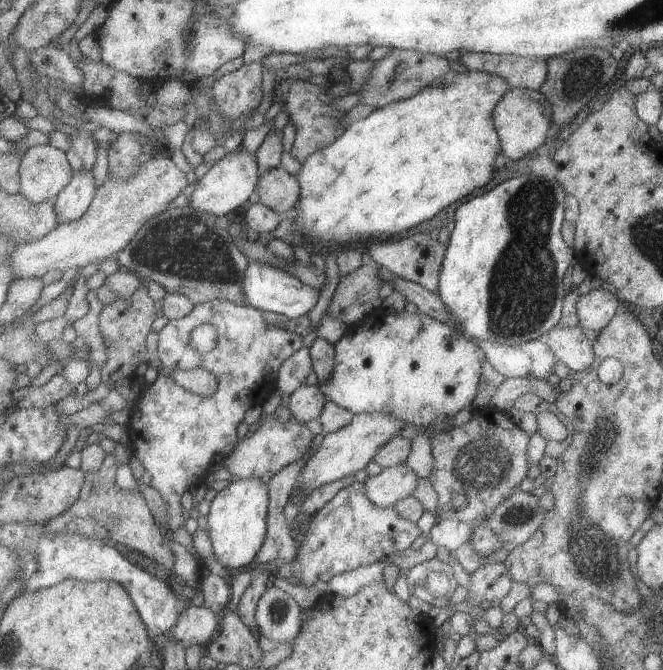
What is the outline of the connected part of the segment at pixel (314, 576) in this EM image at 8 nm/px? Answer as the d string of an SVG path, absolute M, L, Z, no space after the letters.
M354 481L313 514L296 559L284 563L274 578L284 577L289 583L305 587L317 584L319 580L328 583L338 574L393 558L409 549L419 536L424 534L417 523L403 518L394 506L377 506L369 498L366 482Z

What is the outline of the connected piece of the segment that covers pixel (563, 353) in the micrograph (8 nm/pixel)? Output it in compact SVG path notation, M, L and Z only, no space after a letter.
M557 325L547 332L546 345L557 361L563 362L574 374L584 371L595 359L592 343L579 326L560 328Z

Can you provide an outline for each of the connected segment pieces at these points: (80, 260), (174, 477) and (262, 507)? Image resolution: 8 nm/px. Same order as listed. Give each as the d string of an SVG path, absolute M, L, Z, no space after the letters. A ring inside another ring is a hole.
M150 156L128 181L114 179L108 172L92 205L80 219L61 223L40 241L21 243L10 252L8 260L13 271L13 281L41 277L51 270L83 268L95 260L112 258L135 238L149 219L167 210L171 200L179 196L187 184L185 172L175 166L170 156Z
M212 300L194 307L193 312L182 319L173 319L160 330L160 346L155 355L161 360L160 375L155 382L147 385L136 397L131 411L129 424L131 441L129 447L132 456L142 464L151 477L150 486L161 491L170 504L170 529L177 530L185 526L181 496L189 488L203 485L207 478L209 466L215 454L228 456L238 444L237 428L243 422L245 410L261 404L277 389L277 377L281 365L300 348L303 348L301 335L269 326L264 319L263 311L253 305L238 305L231 301ZM211 323L218 330L218 343L209 352L197 354L191 342L193 331L202 324ZM205 367L218 377L218 391L212 397L193 396L179 386L170 372L173 369L194 369Z
M241 479L233 481L227 488L219 491L211 502L207 525L213 541L215 558L227 569L243 568L257 561L256 556L264 545L268 533L268 510L270 492L268 484L263 479Z

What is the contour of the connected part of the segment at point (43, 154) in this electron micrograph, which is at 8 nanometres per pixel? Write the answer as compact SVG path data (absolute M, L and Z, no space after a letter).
M51 144L31 147L22 158L21 193L34 203L54 200L73 180L68 154Z

